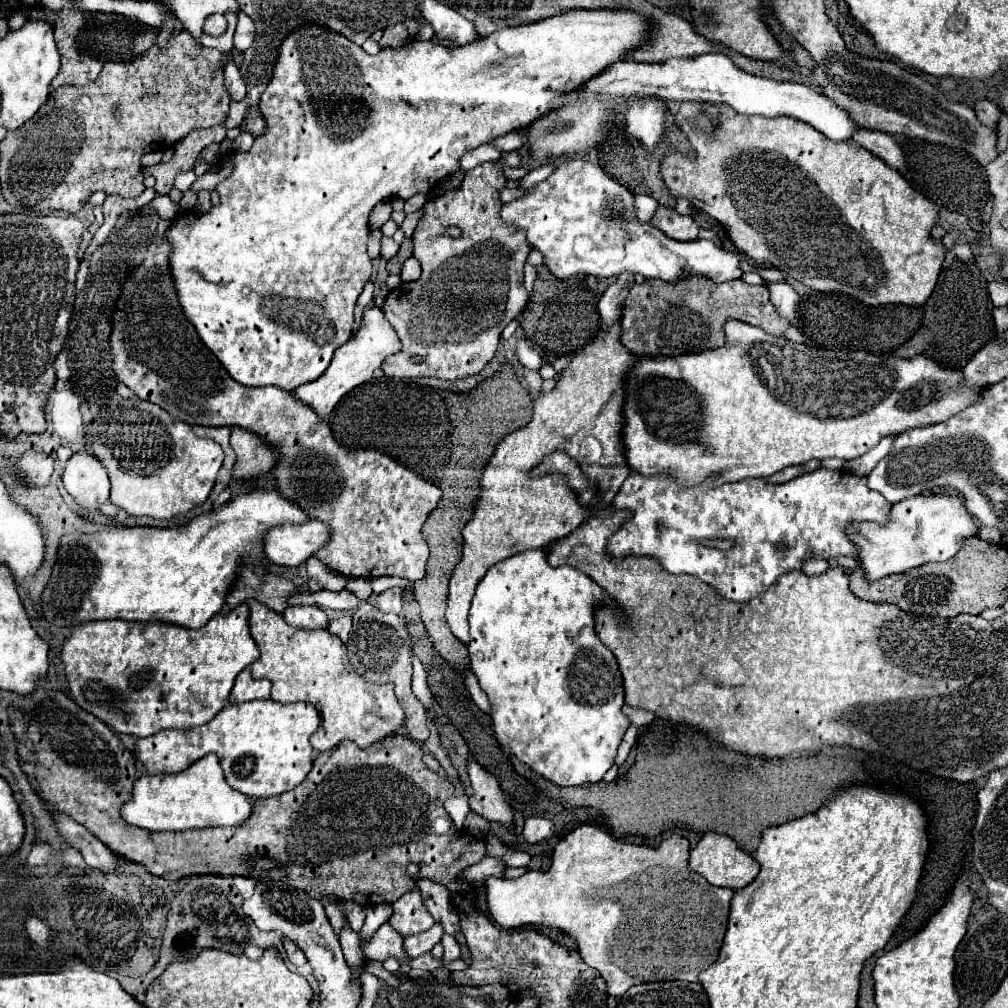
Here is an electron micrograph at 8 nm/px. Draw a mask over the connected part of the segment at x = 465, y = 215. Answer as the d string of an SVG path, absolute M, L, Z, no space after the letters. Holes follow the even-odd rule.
M484 162L466 172L460 188L448 190L422 206L422 218L412 236L414 258L422 264L422 276L416 282L404 282L394 288L382 308L402 340L402 352L386 358L382 364L382 372L386 376L436 376L444 380L458 380L478 374L492 360L504 326L524 310L528 302L528 290L524 288L524 264L532 246L528 246L528 240L520 228L512 228L512 224L504 224L504 220L500 220L500 190L506 182L508 178L496 162ZM450 226L460 230L458 238L448 234Z

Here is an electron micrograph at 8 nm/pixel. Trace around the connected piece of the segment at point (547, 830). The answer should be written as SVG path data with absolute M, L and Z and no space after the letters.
M528 818L526 824L524 824L524 832L518 840L520 840L520 844L534 844L534 842L552 838L556 834L558 832L556 832L552 820L548 820L548 818Z

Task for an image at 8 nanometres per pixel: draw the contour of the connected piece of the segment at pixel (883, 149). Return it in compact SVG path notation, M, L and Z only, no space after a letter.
M862 128L862 132L856 132L856 134L852 136L852 140L854 140L856 144L860 144L862 148L866 148L866 150L874 152L876 156L880 156L888 166L892 166L892 168L900 170L902 174L906 174L904 154L902 154L900 146L892 140L890 134Z

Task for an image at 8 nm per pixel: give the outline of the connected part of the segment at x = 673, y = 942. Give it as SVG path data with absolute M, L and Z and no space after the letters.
M584 824L574 828L556 844L548 872L526 872L514 880L494 876L484 880L488 912L504 930L532 924L572 936L582 960L600 972L612 996L622 996L630 986L644 982L676 978L696 982L698 974L718 958L734 892L716 888L700 874L692 872L688 868L688 856L690 844L678 834L666 838L662 846L650 848L626 844L602 826Z

